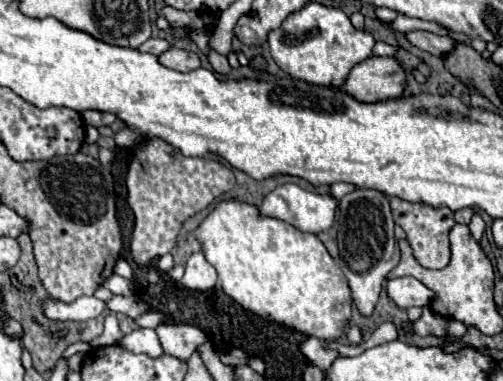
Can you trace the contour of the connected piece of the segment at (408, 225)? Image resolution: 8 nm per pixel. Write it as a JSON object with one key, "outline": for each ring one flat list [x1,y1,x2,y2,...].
{"outline":[[398,197,390,199,392,205,392,215,394,221,406,231,406,239,414,249,414,257,418,263,426,269,444,269,450,261,450,243,448,243,448,233,456,225,454,223,454,213,450,209,432,209,428,205,416,205,402,201]]}

